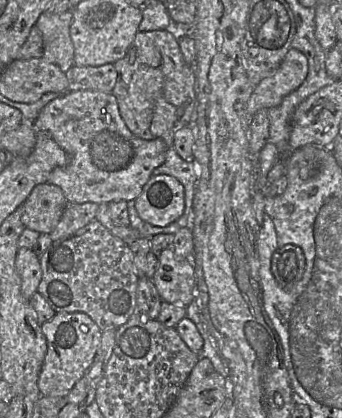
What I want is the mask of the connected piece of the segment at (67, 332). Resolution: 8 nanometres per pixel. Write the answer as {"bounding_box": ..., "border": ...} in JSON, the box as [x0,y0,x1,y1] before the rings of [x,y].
{"bounding_box":[38,312,102,396],"border":[[[83,312],[56,313],[52,320],[41,325],[47,341],[47,352],[38,378],[41,396],[67,394],[91,366],[101,343],[102,331]]]}

